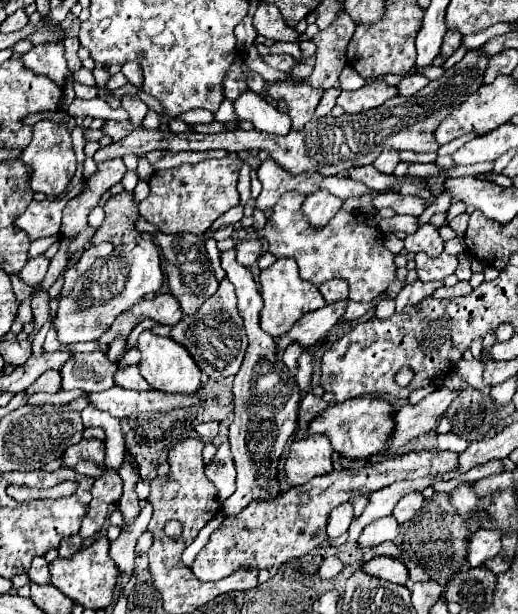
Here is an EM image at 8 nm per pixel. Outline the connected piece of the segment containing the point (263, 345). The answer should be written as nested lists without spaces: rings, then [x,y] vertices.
[[[236,251],[220,253],[222,269],[226,271],[228,281],[236,289],[238,311],[244,319],[244,329],[248,335],[248,349],[242,361],[240,371],[234,377],[234,421],[230,425],[230,445],[236,463],[236,491],[224,501],[224,515],[238,515],[250,501],[256,499],[272,499],[276,495],[278,483],[278,463],[284,451],[288,437],[296,431],[298,421],[298,405],[300,405],[300,389],[292,379],[288,367],[280,361],[280,357],[272,355],[276,349],[274,339],[262,331],[260,327],[260,307],[262,299],[258,287],[252,279],[252,273],[236,263]]]

